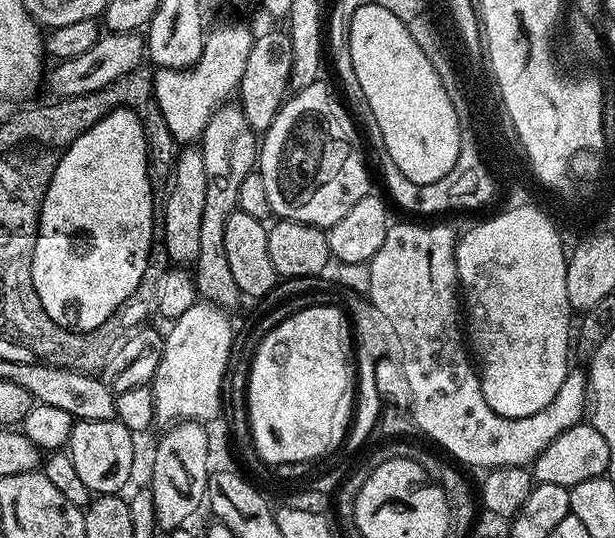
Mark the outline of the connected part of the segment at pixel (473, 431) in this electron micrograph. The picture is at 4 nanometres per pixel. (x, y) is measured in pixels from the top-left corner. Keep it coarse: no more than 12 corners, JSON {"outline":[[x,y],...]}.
{"outline":[[393,222],[367,298],[412,422],[465,468],[528,467],[578,425],[587,374],[507,419],[466,350],[458,231]]}

